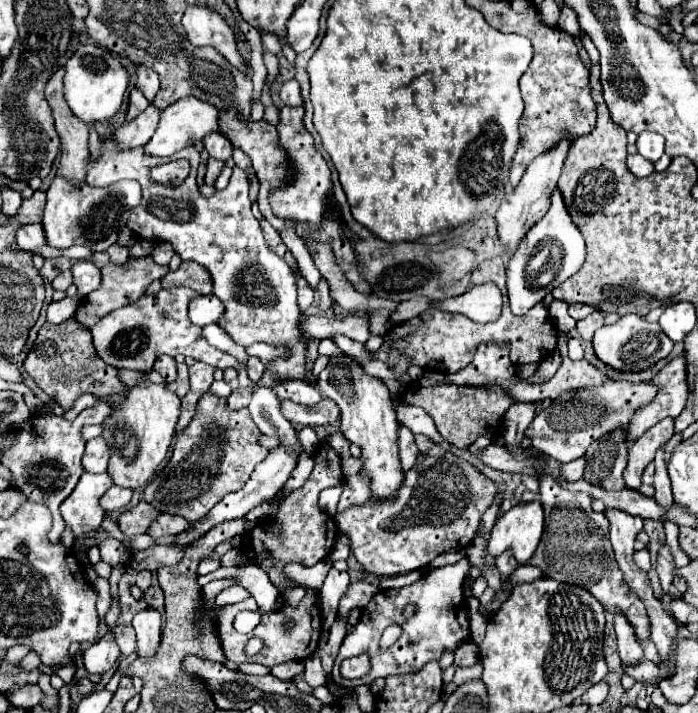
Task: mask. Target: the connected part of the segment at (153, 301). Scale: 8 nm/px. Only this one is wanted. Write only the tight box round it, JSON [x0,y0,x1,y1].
[90,288,238,372]

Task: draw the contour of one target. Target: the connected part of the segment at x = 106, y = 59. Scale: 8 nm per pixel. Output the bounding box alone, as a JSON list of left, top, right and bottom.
[64,44,128,122]

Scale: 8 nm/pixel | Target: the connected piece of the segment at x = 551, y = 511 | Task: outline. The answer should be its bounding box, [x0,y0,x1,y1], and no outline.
[526,470,650,640]

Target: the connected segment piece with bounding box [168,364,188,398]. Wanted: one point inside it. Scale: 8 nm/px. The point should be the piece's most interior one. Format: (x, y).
(180, 386)

